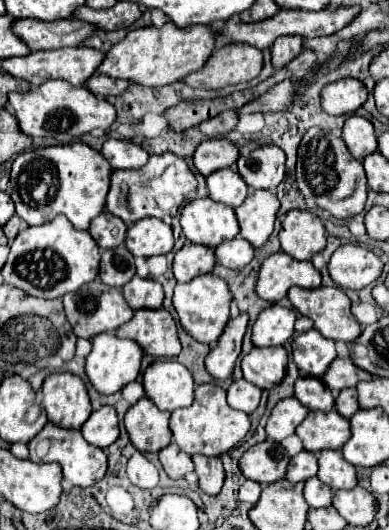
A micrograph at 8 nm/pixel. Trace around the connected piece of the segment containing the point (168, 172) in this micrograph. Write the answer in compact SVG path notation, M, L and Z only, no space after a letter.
M172 152L166 154L154 154L150 156L148 164L144 168L136 170L114 170L110 176L110 192L106 198L106 210L118 218L122 218L128 226L134 224L140 218L164 218L164 216L176 216L178 208L186 202L186 198L190 196L190 192L196 190L196 178L192 174L192 170L188 168L188 164L178 158Z

